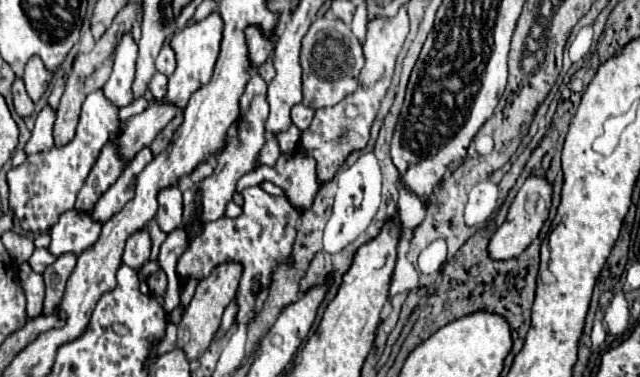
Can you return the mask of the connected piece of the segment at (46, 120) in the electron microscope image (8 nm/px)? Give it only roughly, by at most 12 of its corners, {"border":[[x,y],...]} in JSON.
{"border":[[45,106],[25,154],[47,152],[53,148],[55,112]]}

